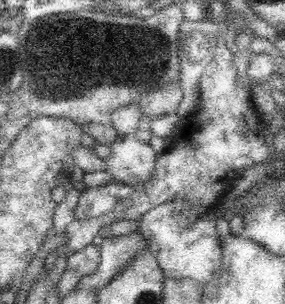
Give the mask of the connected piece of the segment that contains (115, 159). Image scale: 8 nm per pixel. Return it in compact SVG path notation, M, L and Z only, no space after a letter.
M130 135L119 137L110 148L111 156L106 160L107 171L115 183L136 187L154 176L158 155L149 143L140 142Z

